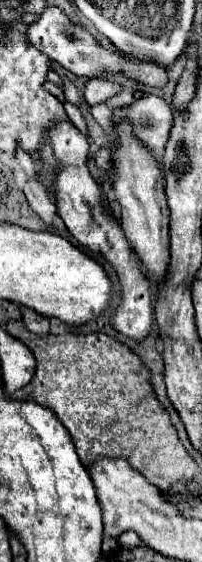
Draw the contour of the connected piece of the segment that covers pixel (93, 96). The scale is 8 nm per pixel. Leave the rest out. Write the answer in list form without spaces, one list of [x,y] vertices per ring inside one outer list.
[[[91,78],[87,84],[85,84],[85,90],[83,90],[83,100],[89,104],[89,106],[95,106],[95,104],[101,104],[101,102],[107,102],[113,94],[117,94],[121,88],[107,80],[107,78]]]

